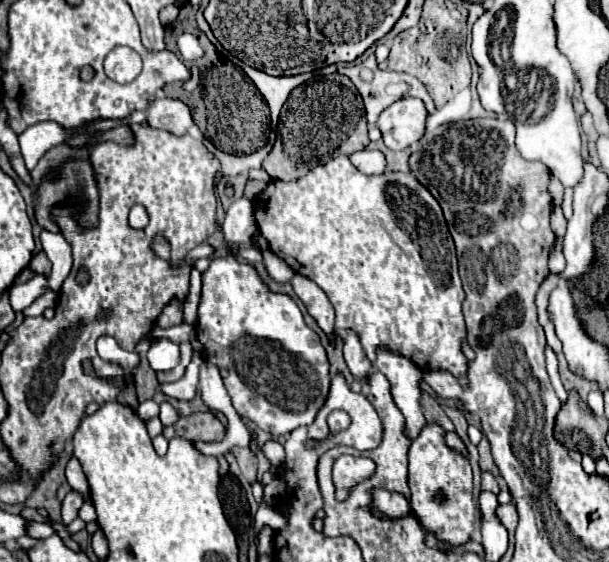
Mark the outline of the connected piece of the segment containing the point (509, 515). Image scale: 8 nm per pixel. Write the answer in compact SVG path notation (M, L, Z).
M510 502L506 506L498 506L496 516L498 516L500 524L508 530L510 544L512 544L514 542L514 530L516 530L516 524L518 524L518 514L516 514L516 508L514 508L514 502Z

